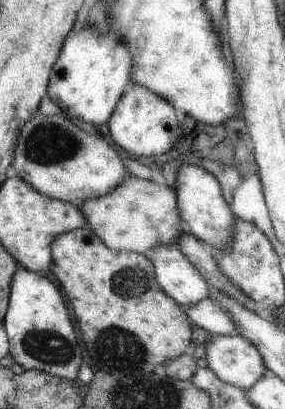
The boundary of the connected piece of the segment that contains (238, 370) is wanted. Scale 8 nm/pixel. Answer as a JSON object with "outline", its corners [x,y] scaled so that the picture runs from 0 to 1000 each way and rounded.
{"outline":[[[825,814],[800,822],[761,822],[744,834],[730,824],[716,848],[723,900],[737,902],[772,932],[786,932],[786,936],[818,946],[863,954],[937,912],[937,888],[912,873],[909,856],[849,819]]]}

